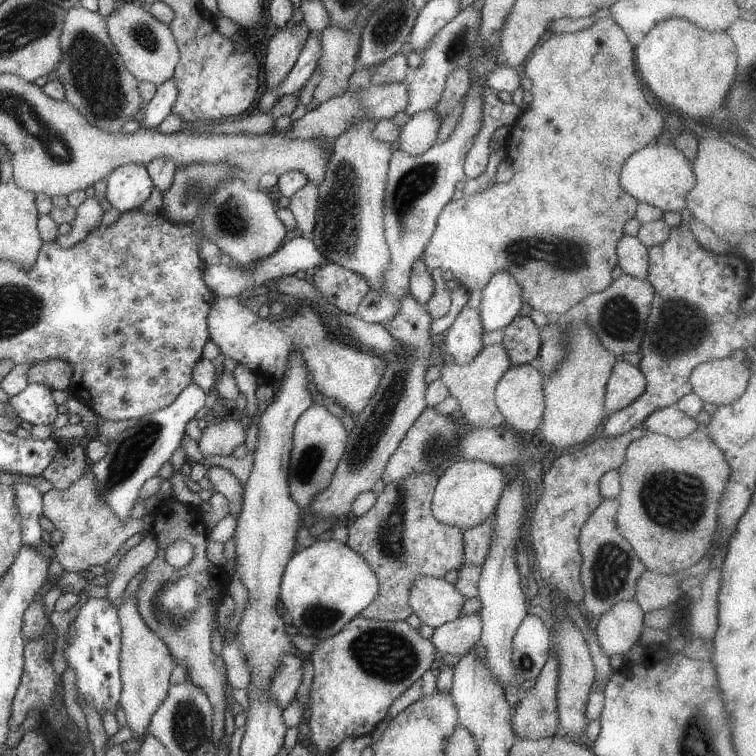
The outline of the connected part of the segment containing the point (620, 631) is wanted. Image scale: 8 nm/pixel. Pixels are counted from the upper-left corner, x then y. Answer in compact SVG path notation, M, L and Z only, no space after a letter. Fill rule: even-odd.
M635 600L619 601L599 617L595 627L595 638L599 648L610 658L614 654L624 655L638 640L643 628L644 612Z

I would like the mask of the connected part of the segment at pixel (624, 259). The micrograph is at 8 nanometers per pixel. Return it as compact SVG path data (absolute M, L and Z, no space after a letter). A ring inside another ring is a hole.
M623 235L617 242L616 260L623 274L637 280L647 278L648 249L635 236Z

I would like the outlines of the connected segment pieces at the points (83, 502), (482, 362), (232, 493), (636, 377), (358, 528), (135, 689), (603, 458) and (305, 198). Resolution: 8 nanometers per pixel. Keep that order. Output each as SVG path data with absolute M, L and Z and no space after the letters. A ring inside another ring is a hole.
M89 467L67 488L51 489L42 494L41 506L41 514L53 524L55 532L61 533L61 542L52 546L51 558L61 566L63 573L79 574L89 570L91 566L105 566L129 537L135 533L150 531L153 524L153 512L141 519L119 520L113 510L103 504L103 500L99 502L93 472Z
M501 344L485 346L467 364L457 365L443 362L440 365L439 380L445 384L449 395L457 401L457 410L461 412L459 414L465 424L475 429L489 429L504 423L494 398L494 389L499 378L503 376L503 372L506 372L507 368L510 368L507 354Z
M213 466L206 471L204 476L213 485L213 492L221 494L227 500L229 516L237 518L241 510L244 486L227 468Z
M626 361L615 362L604 390L603 408L606 414L618 412L643 394L646 386L638 366Z
M433 471L409 474L393 482L387 482L381 492L375 494L373 506L347 526L346 546L365 560L379 580L375 600L359 612L358 616L377 621L405 621L413 612L408 606L409 588L417 576L444 577L450 570L463 568L462 531L455 526L437 522L430 508L431 496L438 477Z
M129 596L125 598L116 608L117 618L119 618L120 650L119 668L121 691L118 704L121 706L125 718L125 726L132 736L145 738L147 724L153 712L157 710L159 704L165 698L169 690L169 678L173 670L174 659L169 652L169 648L163 640L160 640L146 625L135 606L135 598Z
M637 426L615 438L597 438L580 450L559 456L551 462L551 468L543 474L542 491L537 494L530 518L531 546L540 576L550 589L559 590L571 603L579 605L583 600L583 588L579 584L581 555L577 546L577 534L587 516L602 501L598 483L606 471L618 469L623 463L627 446L645 436L646 431Z
M307 182L289 196L287 209L291 212L296 228L302 236L309 236L313 232L318 194L318 186L313 182Z

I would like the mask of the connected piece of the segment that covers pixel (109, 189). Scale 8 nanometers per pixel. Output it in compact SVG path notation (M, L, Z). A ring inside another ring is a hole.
M141 163L121 165L105 180L104 200L120 214L139 209L154 189L146 166Z

